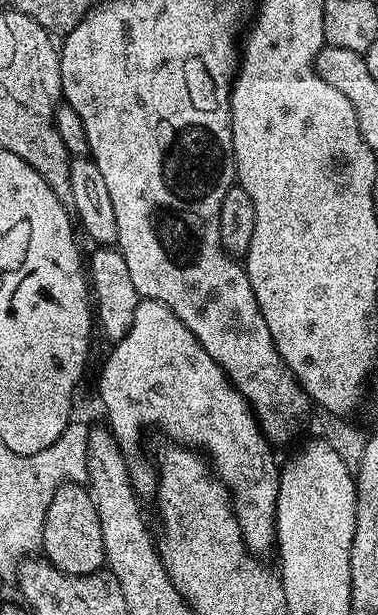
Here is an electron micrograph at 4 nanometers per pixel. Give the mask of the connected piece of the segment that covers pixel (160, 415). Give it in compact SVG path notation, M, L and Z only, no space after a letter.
M142 299L135 307L135 323L131 327L131 331L127 331L127 335L123 335L123 339L116 342L112 346L113 349L109 353L109 358L105 361L105 366L101 369L101 382L98 383L97 389L101 392L101 405L109 412L109 422L107 428L117 442L121 444L121 449L127 455L133 455L137 449L137 444L141 441L141 432L144 429L162 429L166 433L170 442L186 447L196 447L203 451L214 474L229 488L229 495L233 498L233 510L237 516L237 522L241 528L241 534L245 540L245 545L252 553L265 555L268 549L272 550L276 542L276 497L279 495L280 477L282 466L277 463L277 457L274 446L265 438L261 431L261 424L257 422L257 416L252 411L245 396L237 390L237 388L229 382L229 377L221 370L219 363L215 363L215 359L211 359L211 355L207 355L207 351L203 351L203 347L199 343L199 339L195 339L195 335L191 335L191 331L187 331L187 327L177 316L170 311L163 303L158 301L146 301Z

